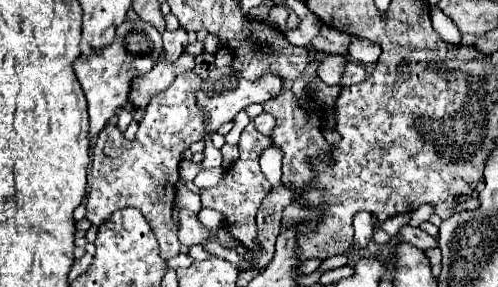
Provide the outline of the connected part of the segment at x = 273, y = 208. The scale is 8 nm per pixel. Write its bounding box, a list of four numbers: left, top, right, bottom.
[244,185,292,267]

